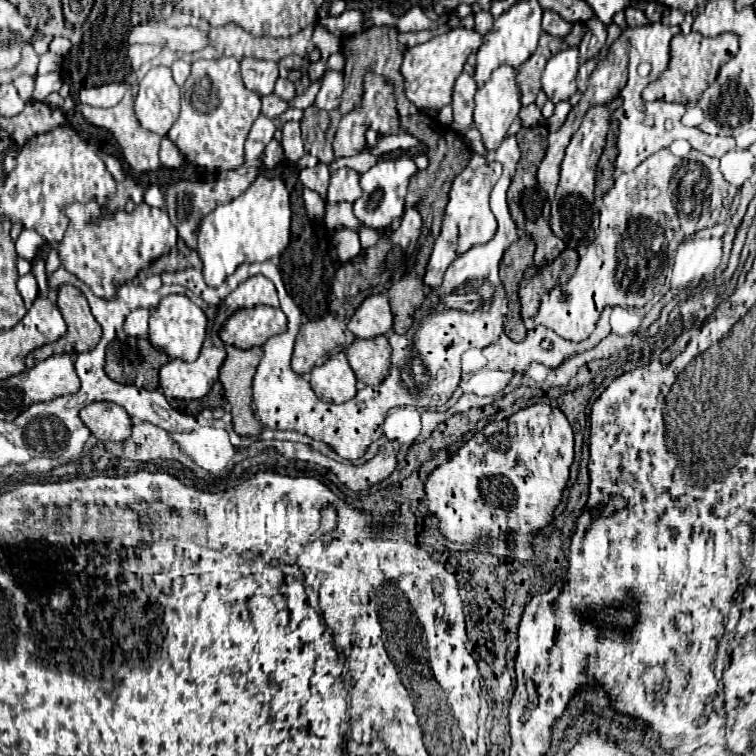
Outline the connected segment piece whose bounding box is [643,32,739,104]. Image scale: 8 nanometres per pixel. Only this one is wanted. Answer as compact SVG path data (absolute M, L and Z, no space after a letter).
M699 32L679 34L671 40L671 62L667 72L659 76L659 80L651 82L643 90L645 100L663 100L663 102L697 102L701 94L715 82L719 68L729 62L739 52L739 36L737 34L719 34L715 38L701 36Z

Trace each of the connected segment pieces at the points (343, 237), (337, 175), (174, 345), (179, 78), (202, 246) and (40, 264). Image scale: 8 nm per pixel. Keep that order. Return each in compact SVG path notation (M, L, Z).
M341 228L333 234L333 256L337 260L347 262L355 258L359 252L361 252L361 244L359 244L359 234L355 230Z
M339 168L331 172L329 188L325 194L327 204L339 204L339 202L355 202L361 196L361 186L359 186L359 174L351 168Z
M185 294L165 296L149 318L149 342L153 344L153 348L169 354L169 358L181 358L193 362L201 352L205 332L207 332L205 312L197 304L193 304Z
M177 60L177 62L173 62L171 70L173 70L173 80L175 80L179 86L183 86L185 80L187 80L187 76L191 74L191 64L185 62L185 60Z
M257 176L257 180L229 204L219 204L199 226L199 256L207 286L221 286L243 262L265 262L279 258L291 239L291 204L281 178Z
M35 260L33 262L33 270L31 270L39 282L39 290L47 288L47 276L45 276L45 262L43 260Z

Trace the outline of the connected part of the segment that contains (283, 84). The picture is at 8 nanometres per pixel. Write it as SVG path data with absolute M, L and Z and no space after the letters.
M279 78L279 80L277 80L273 92L275 92L279 98L287 100L287 102L291 102L291 100L295 98L295 86L293 86L293 82L289 82L289 80L285 80L285 78Z

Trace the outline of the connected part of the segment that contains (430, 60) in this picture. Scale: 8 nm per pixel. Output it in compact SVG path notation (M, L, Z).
M457 28L457 30L449 30L447 34L435 36L425 44L417 44L413 48L407 48L403 54L403 64L401 64L401 74L405 76L407 98L419 110L429 110L429 108L441 110L443 106L451 104L453 84L459 78L469 54L477 52L481 42L483 42L483 36L477 30Z

